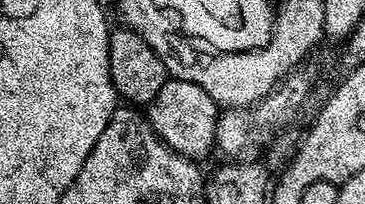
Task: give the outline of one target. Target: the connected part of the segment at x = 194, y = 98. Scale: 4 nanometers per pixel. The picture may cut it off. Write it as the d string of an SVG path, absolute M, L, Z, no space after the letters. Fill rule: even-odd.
M169 78L161 90L149 103L145 115L150 120L153 130L171 147L173 151L199 162L215 148L215 131L221 115L218 104L193 82Z

